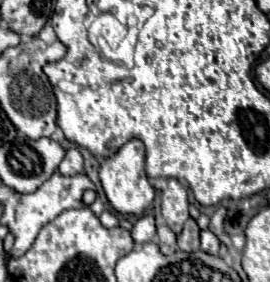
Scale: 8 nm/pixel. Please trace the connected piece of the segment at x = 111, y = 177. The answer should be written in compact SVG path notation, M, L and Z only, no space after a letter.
M139 139L127 141L115 155L103 159L99 179L109 203L113 205L115 211L123 215L143 215L155 197L155 189L145 173L145 147Z

